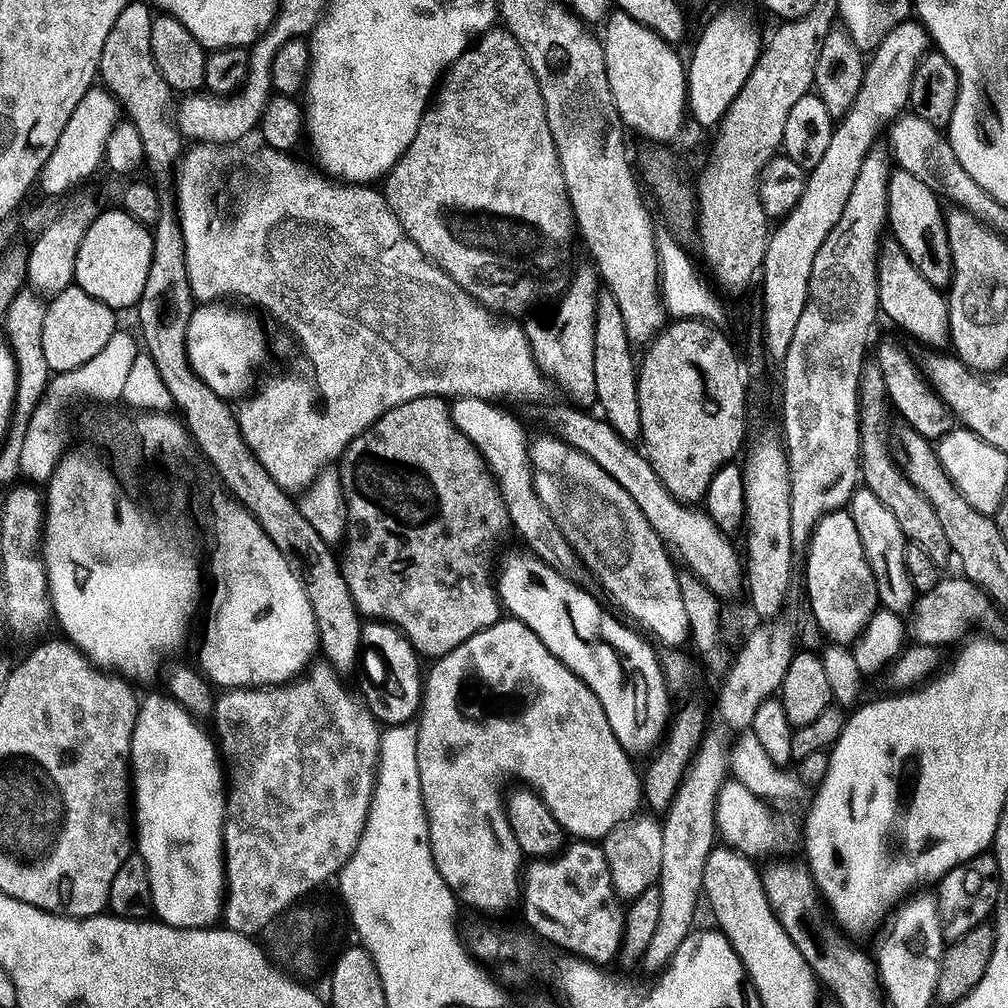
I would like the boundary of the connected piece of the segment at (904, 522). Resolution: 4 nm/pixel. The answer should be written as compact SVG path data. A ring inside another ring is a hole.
M876 362L865 363L864 368L860 371L860 474L863 487L870 489L874 498L878 498L878 502L882 502L882 506L886 506L886 510L890 510L890 514L894 514L898 526L902 526L902 534L908 544L918 545L923 552L930 554L930 558L936 565L943 565L943 560L949 559L950 556L950 549L946 542L946 530L942 530L942 522L938 522L938 514L934 508L926 502L926 498L922 498L922 494L918 494L918 490L904 477L903 467L884 442L884 422L888 412L890 413L888 391L886 382L882 378L880 365Z

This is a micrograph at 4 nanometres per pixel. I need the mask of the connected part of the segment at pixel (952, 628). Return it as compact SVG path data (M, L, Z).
M956 574L953 580L941 578L934 586L934 590L923 593L915 601L910 612L911 616L910 636L911 639L913 636L913 641L921 645L945 646L944 644L950 643L955 636L962 635L967 630L968 624L976 624L979 620L985 620L988 624L994 623L998 612L984 589L964 579L963 575Z

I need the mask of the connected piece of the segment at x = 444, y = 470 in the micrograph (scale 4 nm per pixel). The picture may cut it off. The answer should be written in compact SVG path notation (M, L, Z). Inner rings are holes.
M424 396L420 400L411 400L405 404L386 410L378 419L365 430L362 435L351 440L344 448L338 461L340 473L340 491L344 494L344 535L343 543L348 543L348 561L343 561L342 571L350 598L356 604L356 610L361 617L368 620L384 620L393 624L400 632L408 637L414 650L424 658L439 658L454 650L466 638L478 634L484 628L494 626L502 619L502 605L494 583L494 564L496 547L500 539L510 532L508 511L504 499L500 497L500 488L496 479L488 471L482 454L473 446L466 434L462 434L452 421L452 409L447 399L439 396Z

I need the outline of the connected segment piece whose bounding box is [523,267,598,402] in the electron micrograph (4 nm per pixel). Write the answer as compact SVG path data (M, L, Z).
M591 267L580 268L571 273L568 287L559 297L560 305L552 316L549 324L523 325L524 332L528 335L528 345L532 348L532 357L540 367L541 373L549 381L552 380L572 400L595 401L596 387L594 386L594 310L596 309L596 294L598 291L598 276Z

